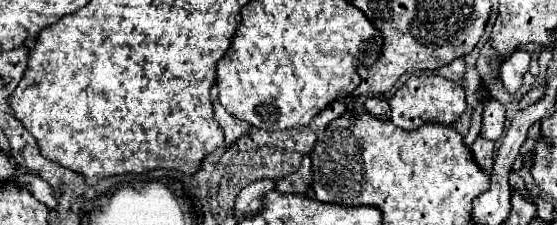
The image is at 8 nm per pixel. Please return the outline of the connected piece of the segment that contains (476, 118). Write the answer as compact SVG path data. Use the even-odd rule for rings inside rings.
M479 102L479 108L475 110L475 114L473 114L473 118L471 118L471 128L469 128L469 134L463 138L465 146L471 146L471 144L477 140L477 136L479 136L479 130L481 130L481 112L483 112L483 104Z

